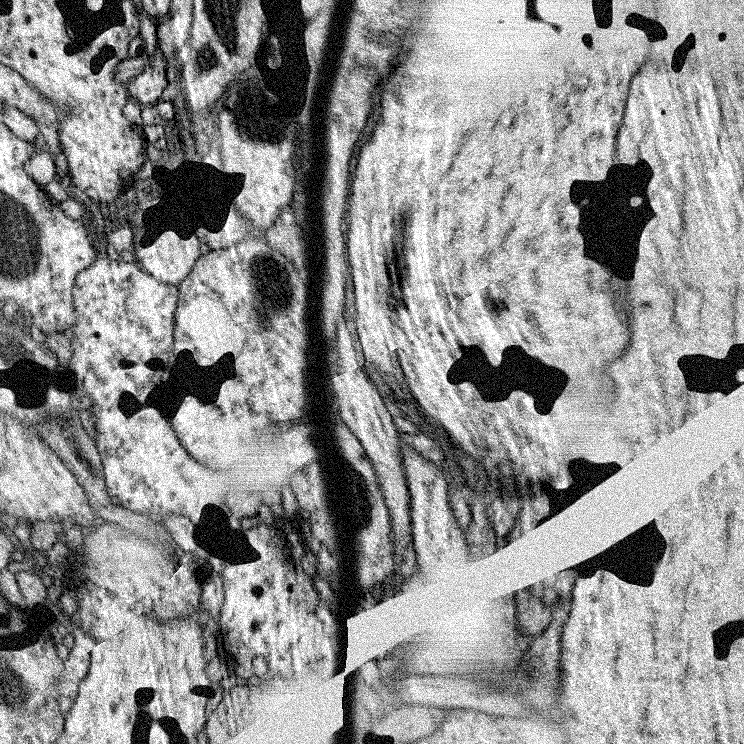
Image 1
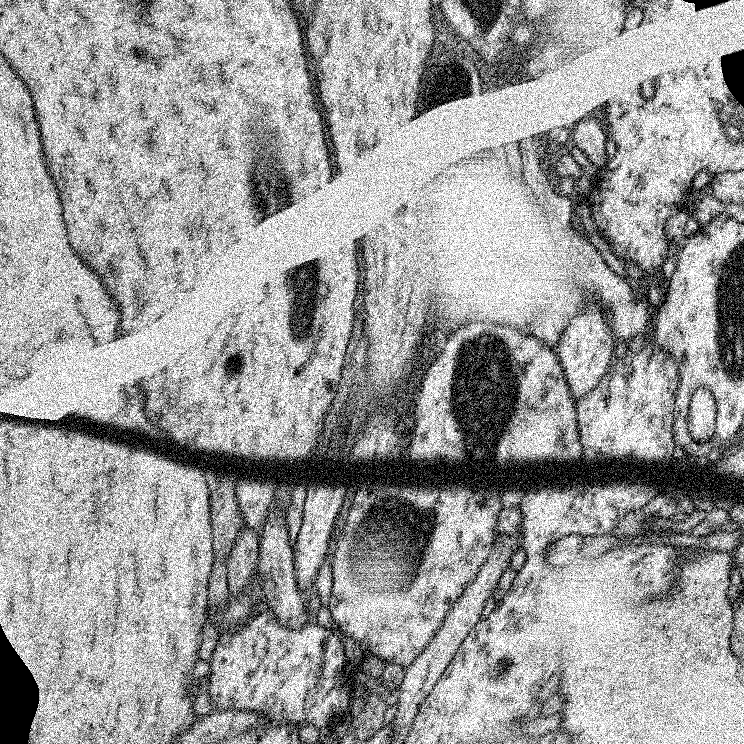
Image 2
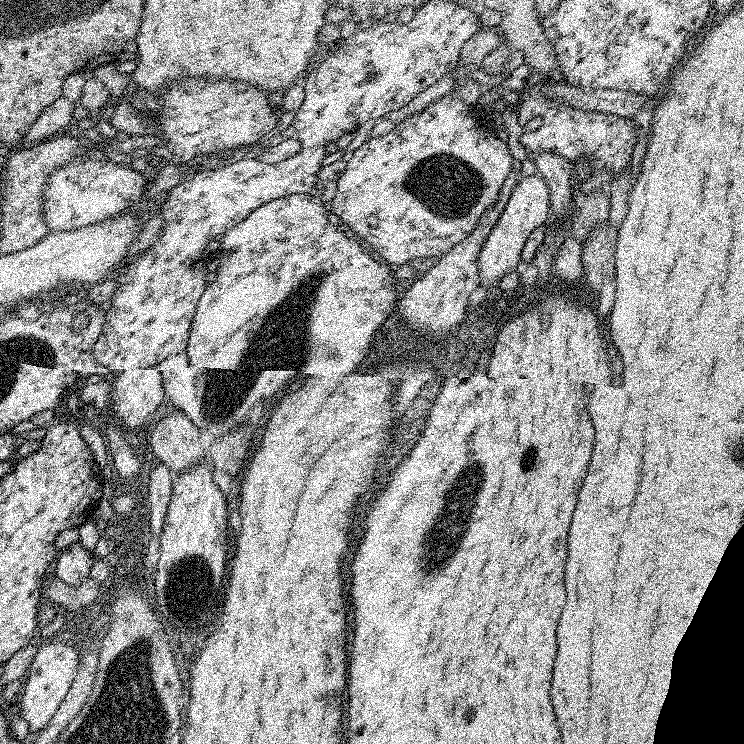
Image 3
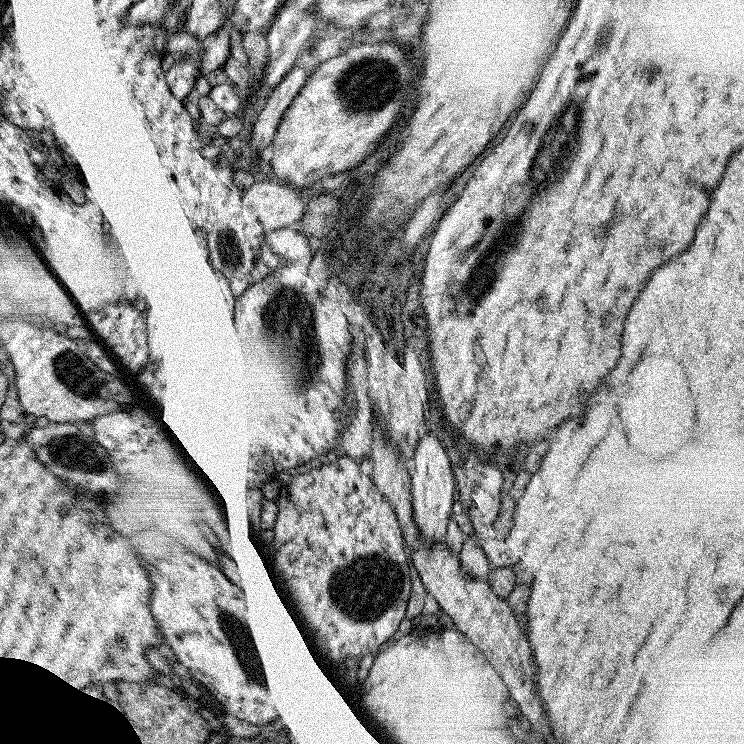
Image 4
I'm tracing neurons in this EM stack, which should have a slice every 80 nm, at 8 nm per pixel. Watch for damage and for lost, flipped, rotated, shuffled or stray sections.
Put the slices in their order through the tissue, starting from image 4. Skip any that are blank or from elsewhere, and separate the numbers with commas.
4, 2, 3, 1

